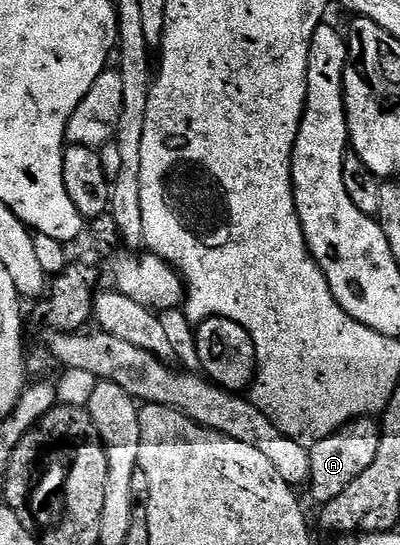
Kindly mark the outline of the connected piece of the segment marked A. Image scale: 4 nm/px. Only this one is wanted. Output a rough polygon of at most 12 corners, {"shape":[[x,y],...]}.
{"shape":[[376,419],[350,420],[309,448],[307,488],[339,498],[375,462]]}

